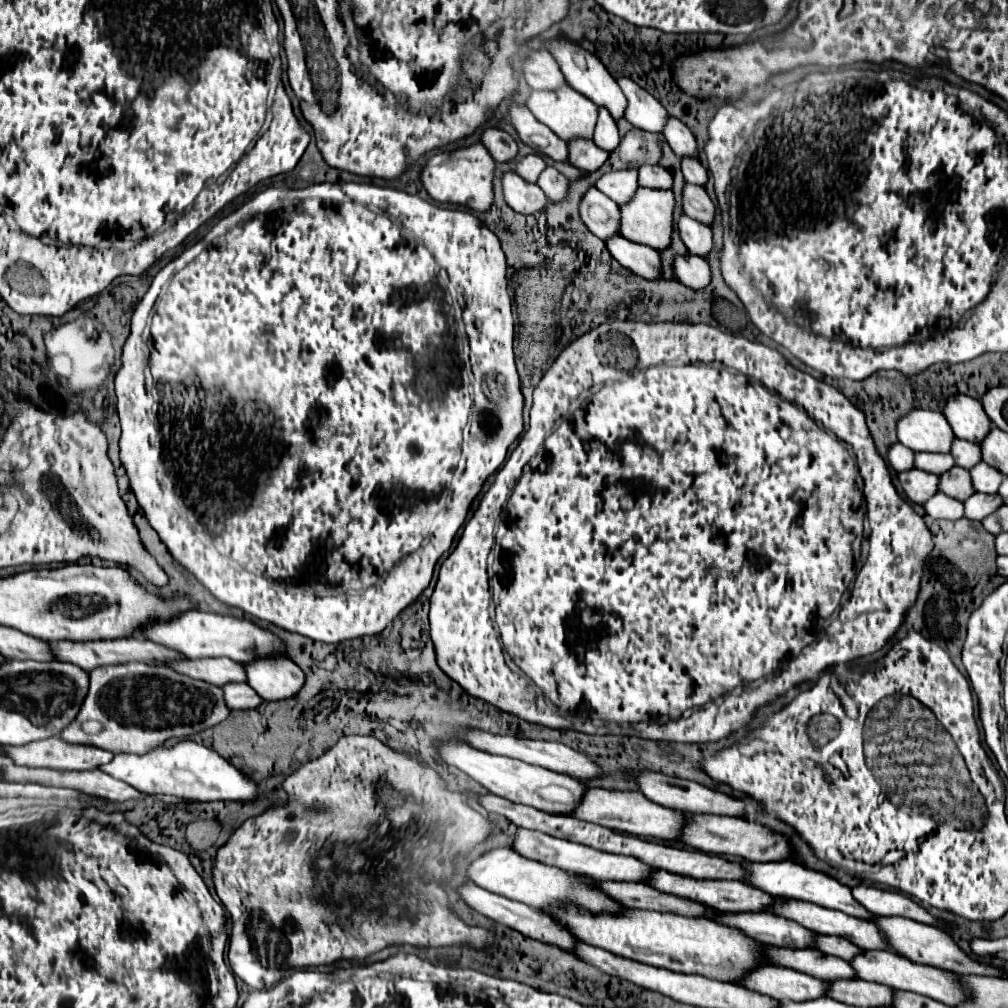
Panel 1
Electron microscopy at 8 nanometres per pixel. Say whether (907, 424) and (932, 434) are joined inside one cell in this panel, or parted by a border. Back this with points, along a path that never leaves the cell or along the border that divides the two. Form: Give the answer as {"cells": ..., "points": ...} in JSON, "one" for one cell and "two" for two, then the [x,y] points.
{"cells":"one","points":[[918,429]]}

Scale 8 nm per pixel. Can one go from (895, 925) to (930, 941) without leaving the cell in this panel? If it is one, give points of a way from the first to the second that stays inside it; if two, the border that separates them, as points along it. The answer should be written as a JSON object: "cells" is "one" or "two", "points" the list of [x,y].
{"cells":"one","points":[[913,929]]}

